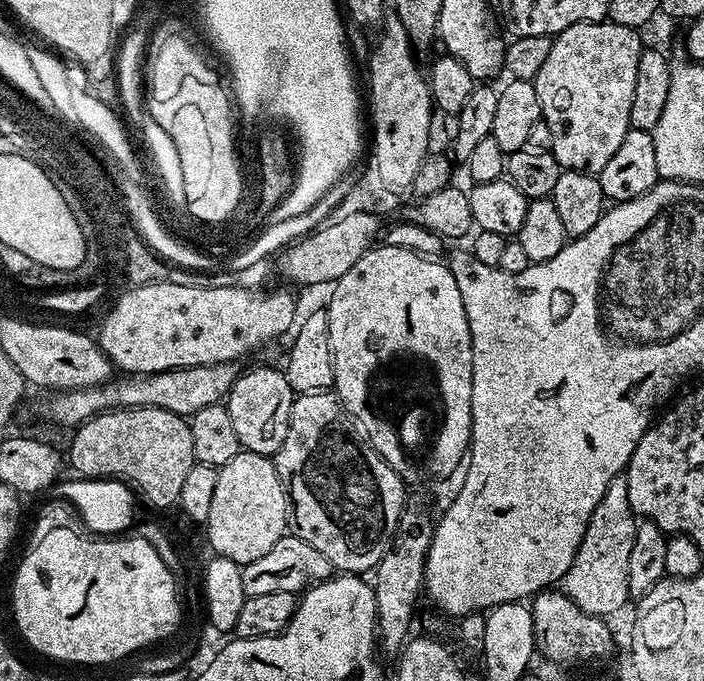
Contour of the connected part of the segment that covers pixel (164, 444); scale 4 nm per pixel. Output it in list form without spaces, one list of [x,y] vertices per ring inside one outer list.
[[[113,408],[111,412],[101,412],[99,416],[91,416],[85,424],[79,425],[75,429],[76,432],[72,436],[72,445],[68,448],[68,456],[66,452],[66,460],[72,463],[72,468],[77,477],[80,478],[107,478],[109,480],[123,481],[128,488],[134,490],[135,495],[142,501],[149,500],[156,508],[168,508],[177,503],[182,494],[182,485],[186,478],[186,474],[190,471],[190,466],[196,464],[196,455],[194,454],[194,442],[190,438],[190,426],[188,420],[183,416],[174,414],[170,410],[162,410],[161,408]]]

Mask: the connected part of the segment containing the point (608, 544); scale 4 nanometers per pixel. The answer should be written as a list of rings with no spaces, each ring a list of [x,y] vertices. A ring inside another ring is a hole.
[[[623,474],[615,476],[610,486],[606,486],[602,502],[598,502],[594,514],[588,519],[586,534],[578,546],[578,554],[562,581],[564,595],[582,611],[591,616],[612,618],[624,603],[629,603],[630,550],[634,547],[637,523],[626,492],[626,478]]]

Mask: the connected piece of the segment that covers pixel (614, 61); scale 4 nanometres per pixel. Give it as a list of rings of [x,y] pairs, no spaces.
[[[601,22],[599,24],[575,24],[552,37],[550,52],[542,70],[534,81],[540,99],[543,119],[553,120],[564,127],[556,136],[556,145],[550,150],[561,169],[569,172],[598,174],[606,162],[610,162],[614,150],[622,146],[630,127],[630,102],[634,102],[634,77],[638,74],[638,58],[642,51],[641,33],[630,26]]]

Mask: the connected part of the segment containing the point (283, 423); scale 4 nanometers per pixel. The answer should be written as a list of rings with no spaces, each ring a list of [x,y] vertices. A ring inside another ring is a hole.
[[[279,367],[241,371],[226,397],[228,413],[230,418],[234,418],[234,430],[238,433],[241,449],[269,458],[275,457],[286,438],[293,399],[290,382]]]

